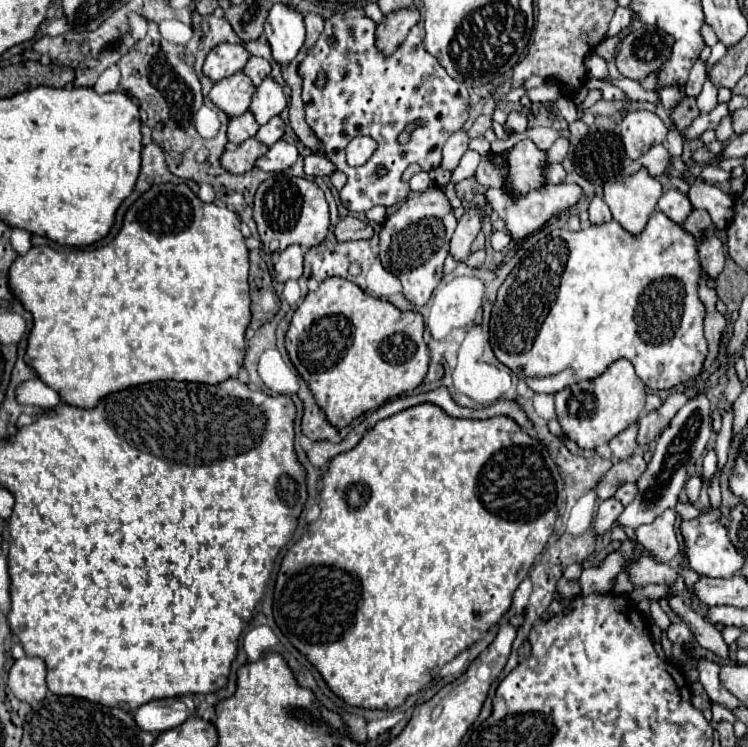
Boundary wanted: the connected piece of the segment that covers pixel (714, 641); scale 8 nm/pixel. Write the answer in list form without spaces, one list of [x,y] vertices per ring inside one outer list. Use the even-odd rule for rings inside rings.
[[[669,594],[667,596],[667,604],[669,608],[689,626],[691,634],[695,636],[697,644],[705,650],[711,650],[713,654],[721,656],[721,658],[729,658],[729,648],[721,638],[721,632],[717,630],[717,626],[713,626],[711,622],[707,622],[701,614],[697,614],[691,606],[685,604],[685,598],[681,594]]]

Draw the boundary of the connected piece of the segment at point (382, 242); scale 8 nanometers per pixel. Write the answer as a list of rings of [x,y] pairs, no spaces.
[[[431,186],[421,194],[409,196],[393,214],[385,218],[379,230],[379,260],[383,268],[395,274],[403,284],[403,296],[423,306],[439,280],[443,278],[443,262],[449,254],[449,240],[457,226],[453,208],[443,190]]]

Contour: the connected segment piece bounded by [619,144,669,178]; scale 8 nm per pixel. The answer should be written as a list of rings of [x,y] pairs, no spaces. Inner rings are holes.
[[[659,144],[659,146],[653,146],[649,152],[645,152],[641,158],[633,160],[629,166],[623,166],[619,170],[619,176],[631,176],[639,168],[647,168],[649,176],[659,178],[667,170],[667,160],[669,160],[669,152],[667,152],[667,148],[663,144]]]

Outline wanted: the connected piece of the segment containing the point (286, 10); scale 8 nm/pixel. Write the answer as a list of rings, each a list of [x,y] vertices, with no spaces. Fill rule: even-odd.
[[[275,4],[265,20],[265,36],[277,64],[287,66],[305,40],[303,14],[293,6]]]

